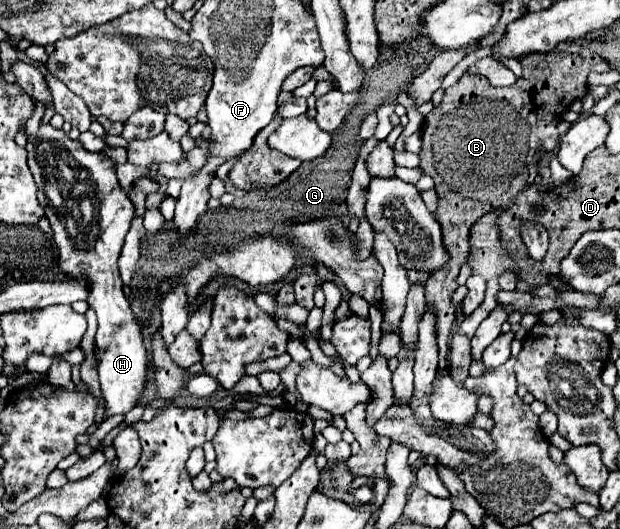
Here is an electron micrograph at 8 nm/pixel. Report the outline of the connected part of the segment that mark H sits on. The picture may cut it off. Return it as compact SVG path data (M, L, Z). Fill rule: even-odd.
M39 123L37 133L27 135L25 149L29 155L29 169L39 189L37 199L45 209L45 217L53 229L53 239L59 247L59 267L67 275L85 275L91 281L91 297L87 303L99 319L95 343L99 347L99 381L107 403L107 417L115 413L129 413L143 397L149 371L145 341L141 337L141 329L135 327L117 267L135 207L119 185L115 161L103 153L85 151L85 147L79 141L69 139L63 129L55 129L51 123ZM87 183L95 185L91 191L93 213L89 221L85 221L79 205L79 201L89 195L85 189ZM69 219L73 219L73 225L67 225Z

